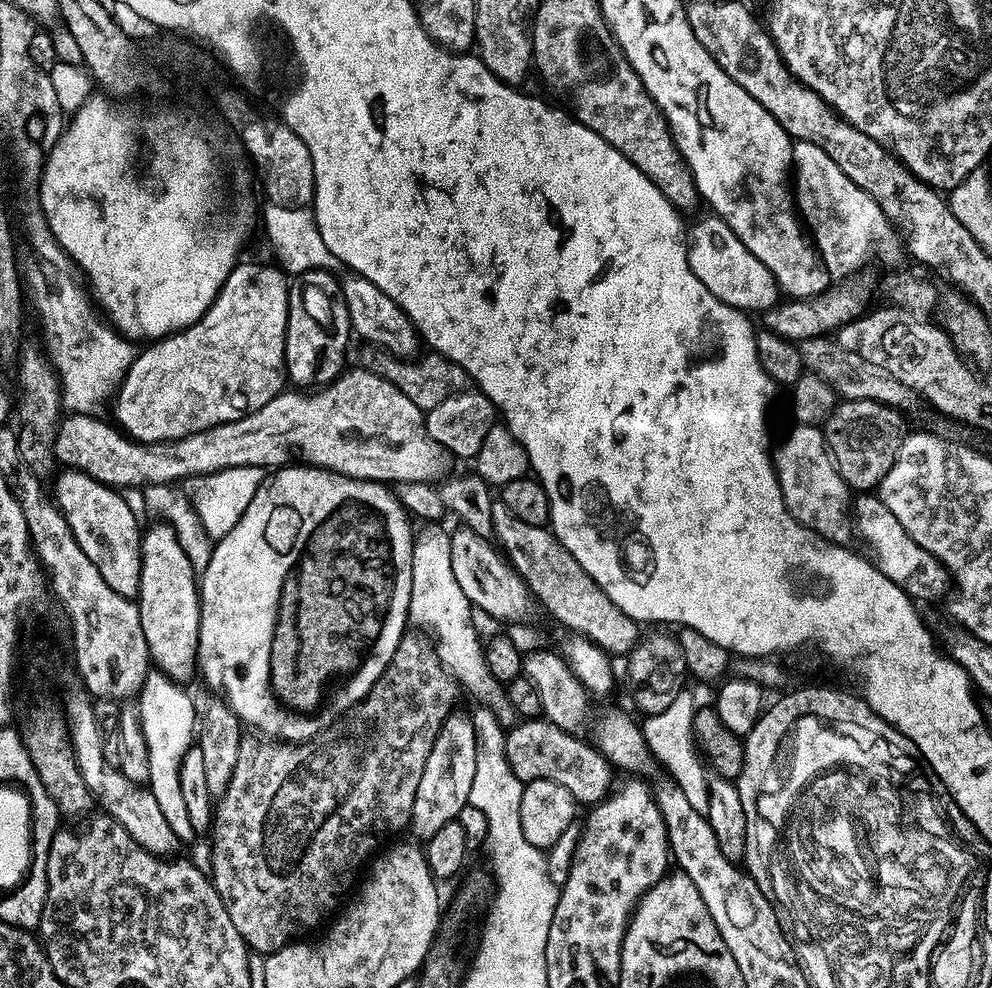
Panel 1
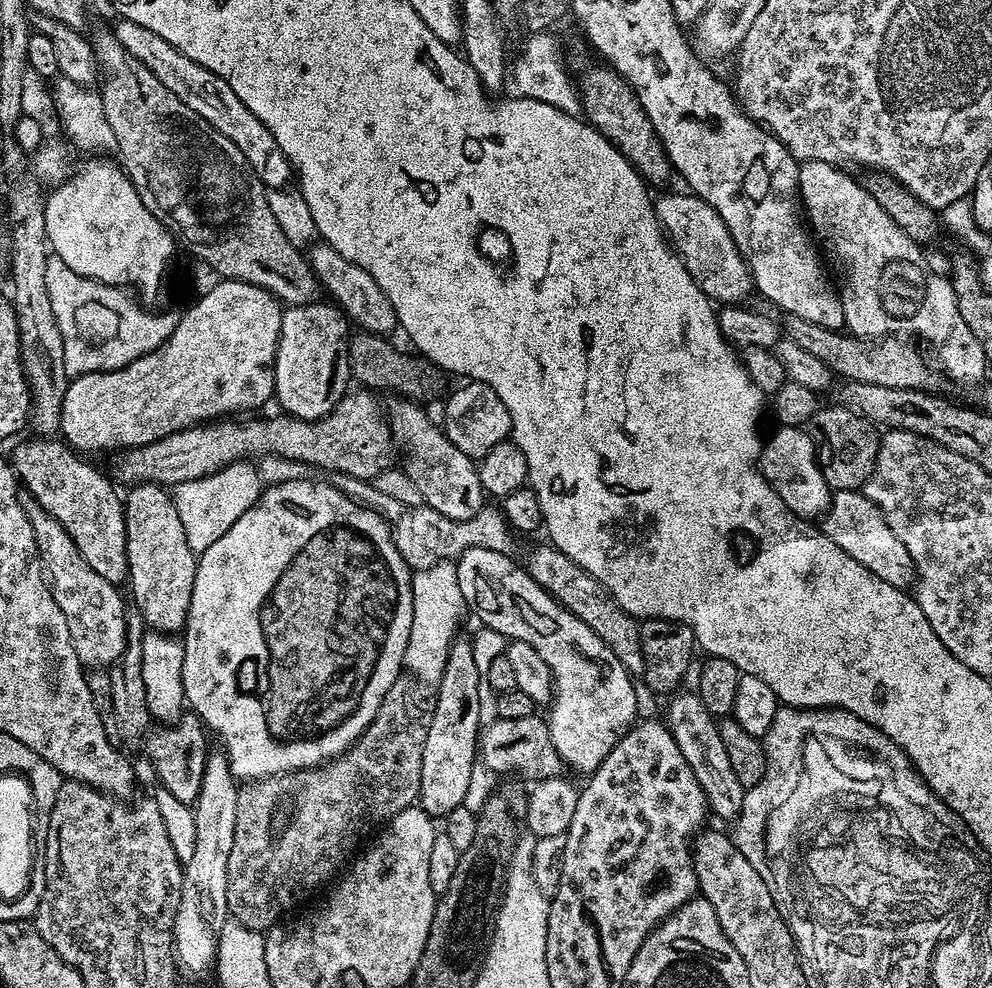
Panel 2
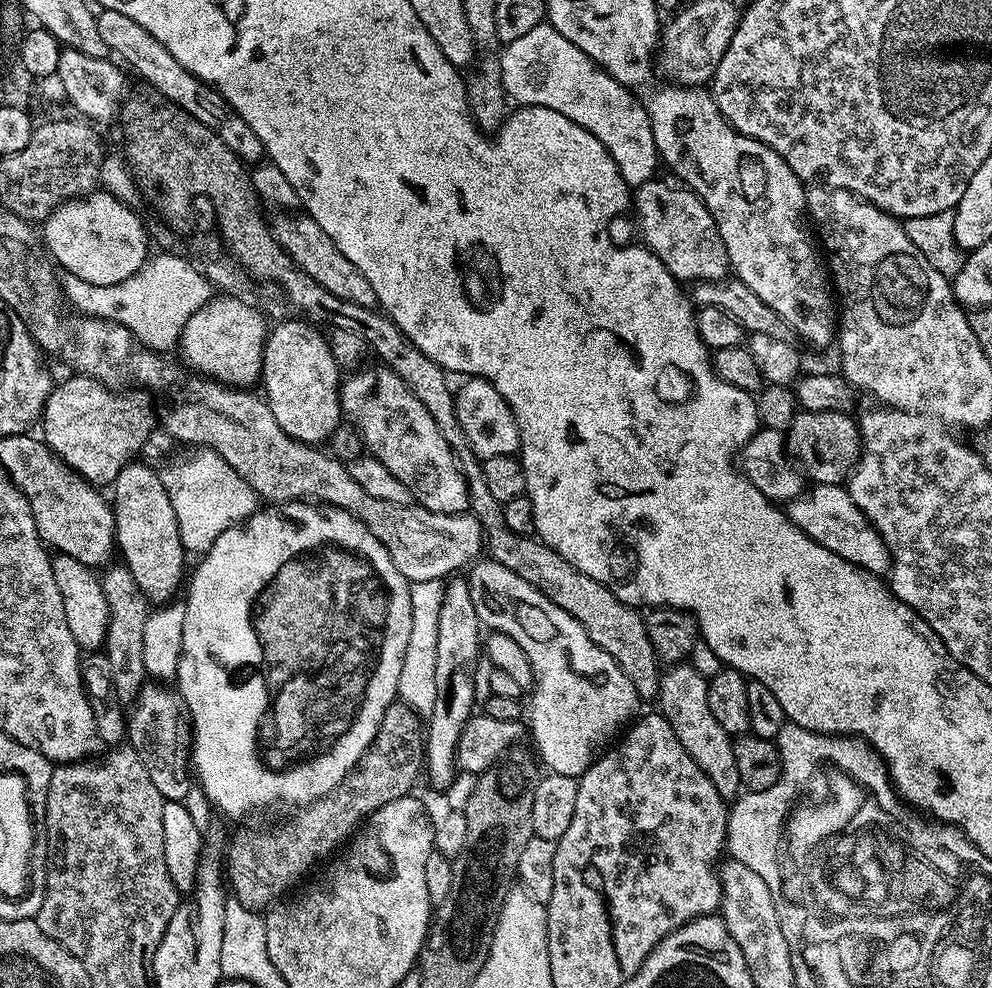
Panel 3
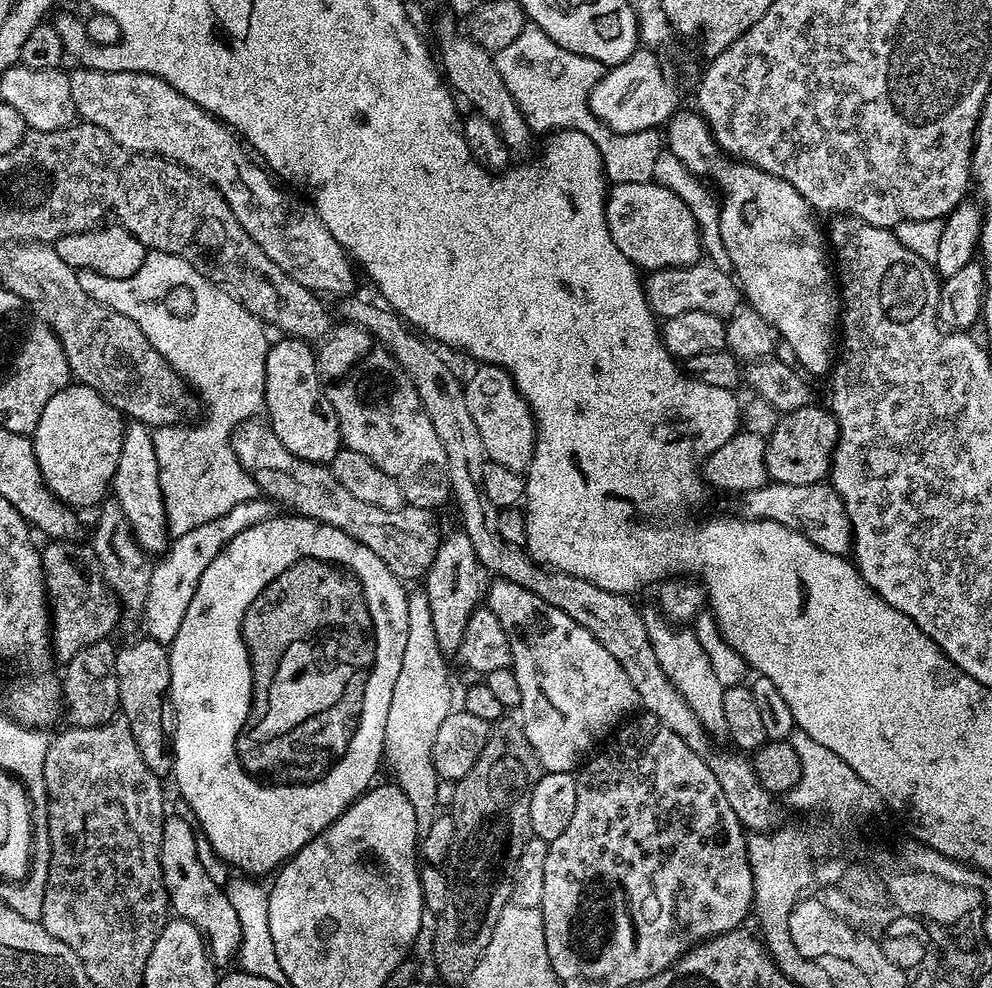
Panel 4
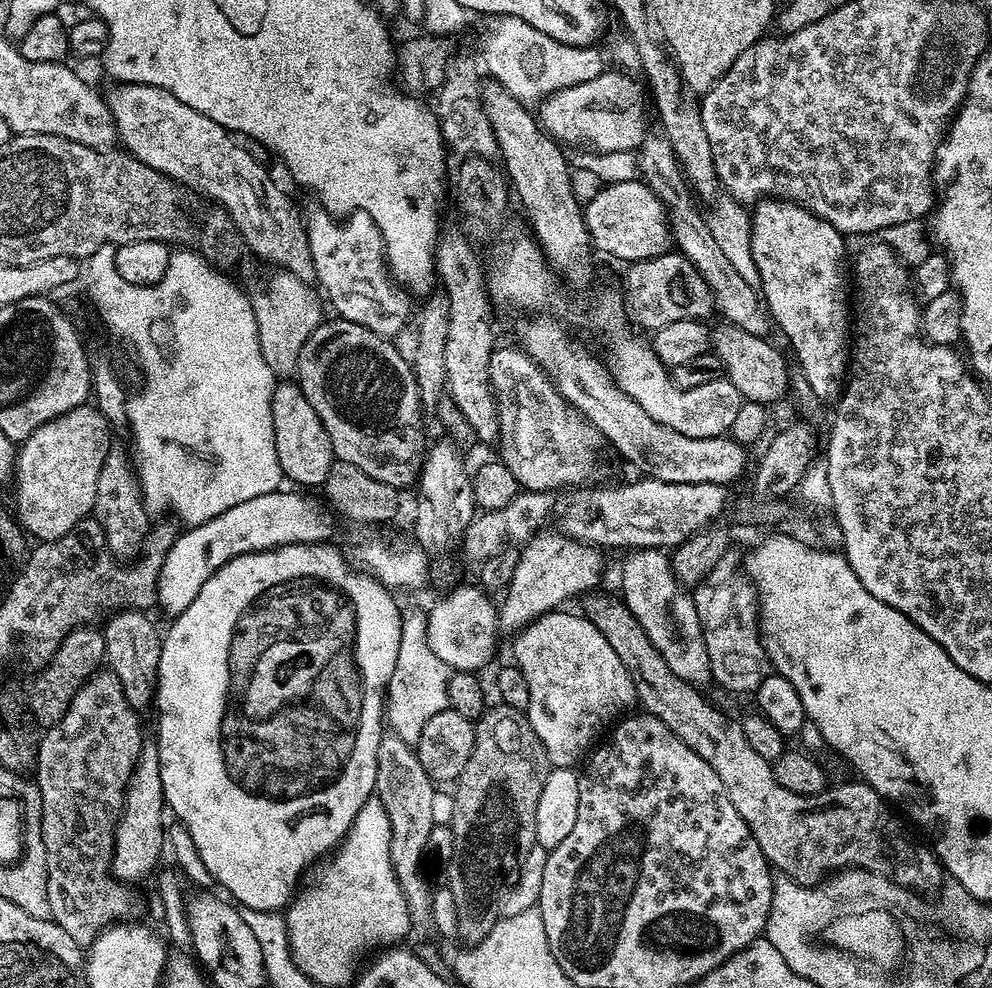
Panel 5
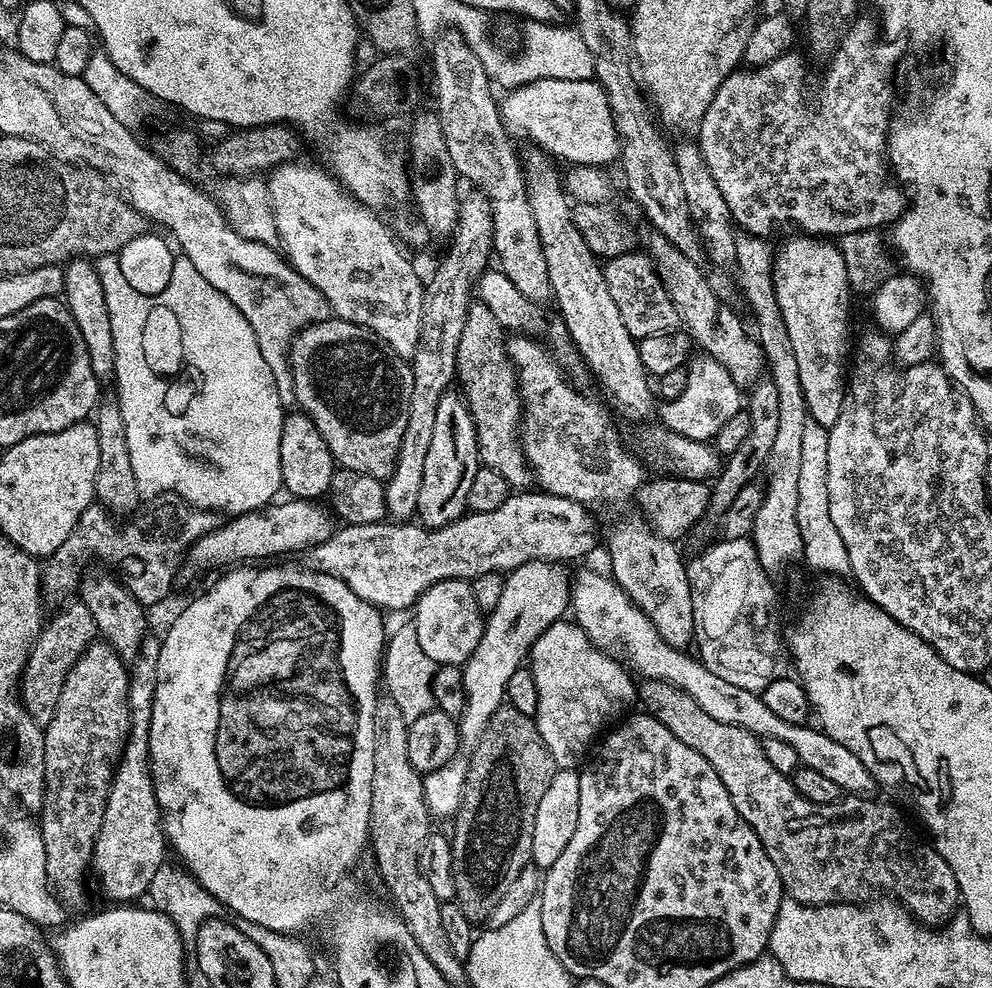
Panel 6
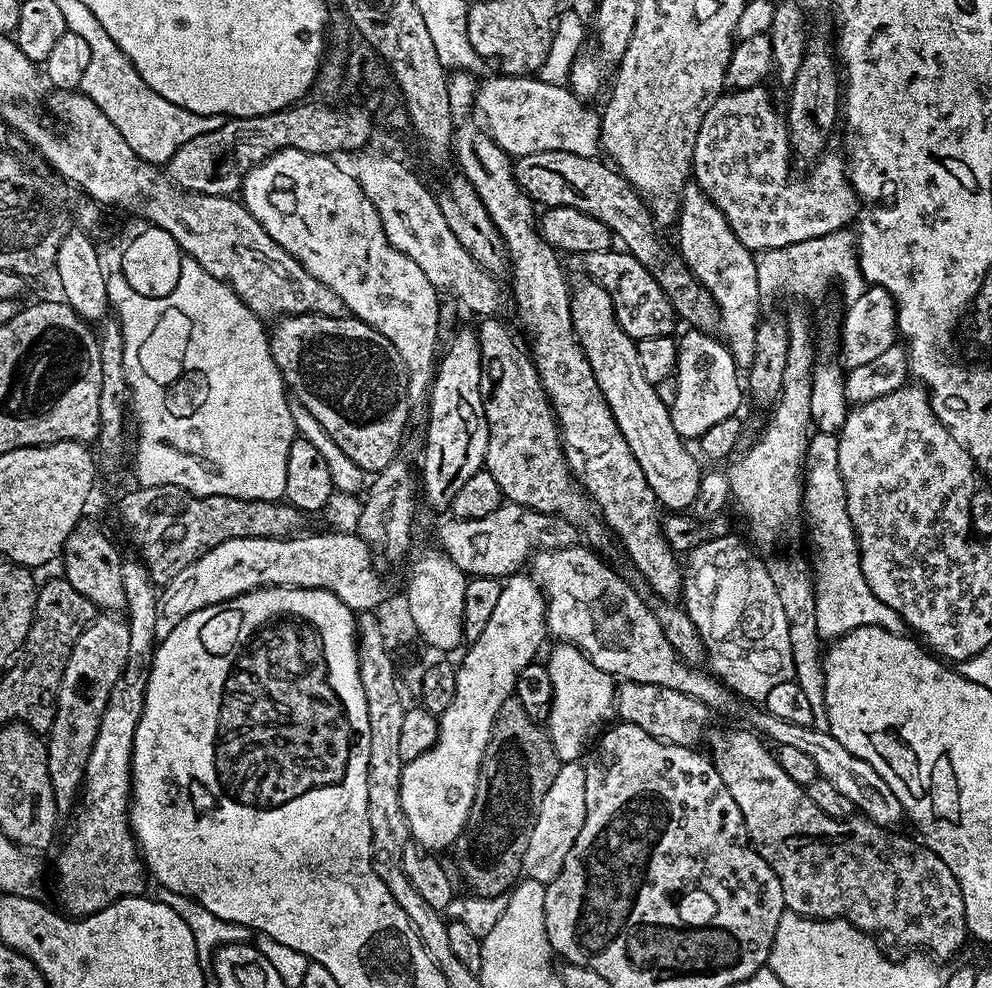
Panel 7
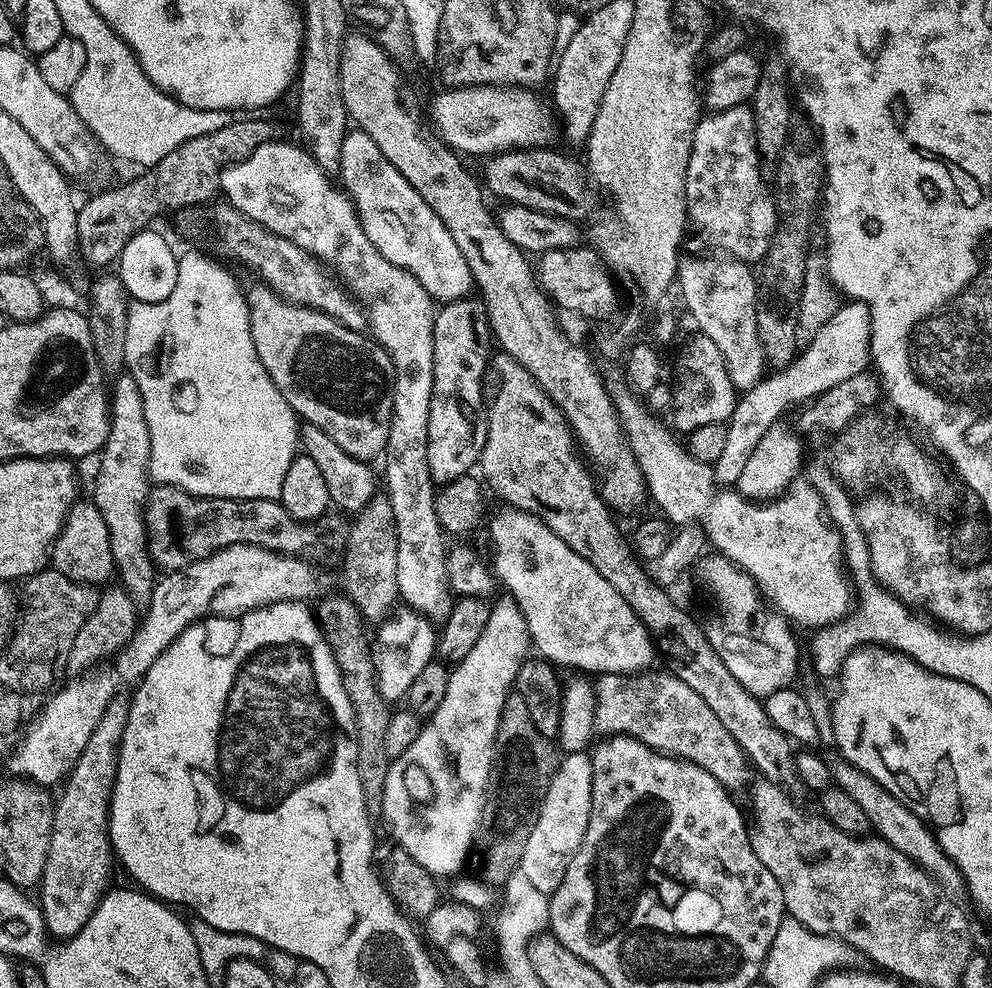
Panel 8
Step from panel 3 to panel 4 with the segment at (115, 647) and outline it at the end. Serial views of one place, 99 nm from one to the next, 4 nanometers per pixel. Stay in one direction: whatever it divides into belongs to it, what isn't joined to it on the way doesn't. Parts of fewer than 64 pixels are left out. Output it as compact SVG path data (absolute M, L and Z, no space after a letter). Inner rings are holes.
M108 498L99 505L100 517L96 520L96 533L90 539L92 553L98 558L98 566L102 578L110 586L110 590L120 600L123 612L123 631L132 632L138 628L137 617L143 613L150 593L151 574L154 567L149 553L140 549L130 526L126 522L126 514L122 514L119 502L115 498ZM136 616L136 620L134 617Z

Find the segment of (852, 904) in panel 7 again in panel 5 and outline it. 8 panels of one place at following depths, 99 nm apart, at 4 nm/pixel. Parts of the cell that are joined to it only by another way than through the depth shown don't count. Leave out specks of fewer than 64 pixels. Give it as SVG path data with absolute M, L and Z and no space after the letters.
M600 594L583 597L583 615L601 632L606 642L614 646L614 654L622 658L622 662L631 672L639 707L644 707L641 709L647 715L663 722L682 743L694 750L694 754L698 754L698 758L702 758L702 762L706 762L716 771L718 778L722 778L722 786L730 802L734 802L734 810L742 814L742 818L750 826L750 834L754 834L762 854L777 873L799 884L815 886L829 874L859 868L865 872L873 872L876 876L885 876L901 889L909 888L912 892L932 892L939 886L942 865L937 860L935 851L927 843L919 844L908 837L907 830L900 825L899 818L895 816L897 813L890 807L889 801L863 782L840 784L837 788L832 786L816 796L799 796L786 790L786 786L780 786L774 778L770 761L760 757L750 746L750 742L746 742L743 723L739 719L731 720L722 709L715 708L710 701L704 700L700 693L703 691L697 685L688 684L678 678L678 674L674 674L674 670L666 666L662 654L654 650L650 638L646 638L646 630L638 626L638 618L630 614L619 595L596 595Z

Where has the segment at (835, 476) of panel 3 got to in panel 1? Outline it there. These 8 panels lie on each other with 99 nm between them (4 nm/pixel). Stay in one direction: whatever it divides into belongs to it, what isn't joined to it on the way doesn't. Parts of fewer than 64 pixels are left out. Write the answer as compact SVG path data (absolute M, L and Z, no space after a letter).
M841 399L828 415L822 428L824 441L849 489L860 494L879 489L882 478L886 478L890 466L894 466L906 435L904 420L900 416L903 415L897 409L873 400L845 399Z

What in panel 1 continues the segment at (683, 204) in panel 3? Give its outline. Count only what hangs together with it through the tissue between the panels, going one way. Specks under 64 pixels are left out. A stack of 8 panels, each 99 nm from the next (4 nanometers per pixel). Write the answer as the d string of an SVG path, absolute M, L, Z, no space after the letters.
M707 215L693 228L691 225L686 236L688 268L694 274L694 278L698 278L698 282L702 282L702 286L706 286L706 290L710 290L714 298L726 302L726 306L739 308L745 314L763 314L768 309L775 308L781 303L782 293L774 274L770 274L770 270L762 266L762 262L758 262L758 258L754 258L754 254L750 254L746 246L742 246L738 234L734 234L734 230L726 226L721 216Z

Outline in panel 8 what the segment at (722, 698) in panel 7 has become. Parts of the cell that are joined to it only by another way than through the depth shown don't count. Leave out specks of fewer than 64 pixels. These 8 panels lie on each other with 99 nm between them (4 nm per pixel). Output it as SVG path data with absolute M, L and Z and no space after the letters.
M511 506L504 510L488 524L488 536L492 539L490 567L497 581L508 587L507 595L522 610L531 647L535 651L537 648L540 651L537 653L554 666L577 668L580 674L635 674L647 669L651 665L648 663L652 660L652 654L654 656L654 641L648 635L646 626L640 623L638 614L634 614L630 602L626 602L626 598L622 598L622 594L618 594L618 590L614 590L614 586L610 586L610 582L606 582L606 578L602 578L590 562L586 562L586 558L570 550L570 546L566 546L566 542L562 542L562 538L558 538L558 534L554 534L554 530L550 530L550 526L546 526L539 516Z

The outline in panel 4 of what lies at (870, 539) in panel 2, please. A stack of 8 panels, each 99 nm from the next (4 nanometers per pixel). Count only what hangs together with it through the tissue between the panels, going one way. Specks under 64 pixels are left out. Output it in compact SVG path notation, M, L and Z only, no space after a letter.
M769 482L758 490L750 490L739 497L739 515L750 520L769 520L778 522L790 530L800 532L818 550L826 550L826 554L847 557L853 551L852 527L846 514L846 506L831 483L806 484L790 486Z

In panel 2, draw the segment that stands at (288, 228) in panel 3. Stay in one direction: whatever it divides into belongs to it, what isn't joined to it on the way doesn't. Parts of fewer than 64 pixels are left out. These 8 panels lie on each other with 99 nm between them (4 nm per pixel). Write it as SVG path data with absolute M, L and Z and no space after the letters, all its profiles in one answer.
M323 242L313 243L307 249L306 255L308 265L312 267L312 273L319 280L321 289L325 293L328 291L333 296L329 297L343 309L347 319L357 329L382 337L387 337L391 334L390 332L397 331L394 306L390 306L390 302L386 298L386 294L382 294L378 282L374 282L374 278L370 278L370 274L366 274L366 270L362 270L362 266L354 266L354 262L346 262L346 258L342 258L342 254L338 254L329 244Z

